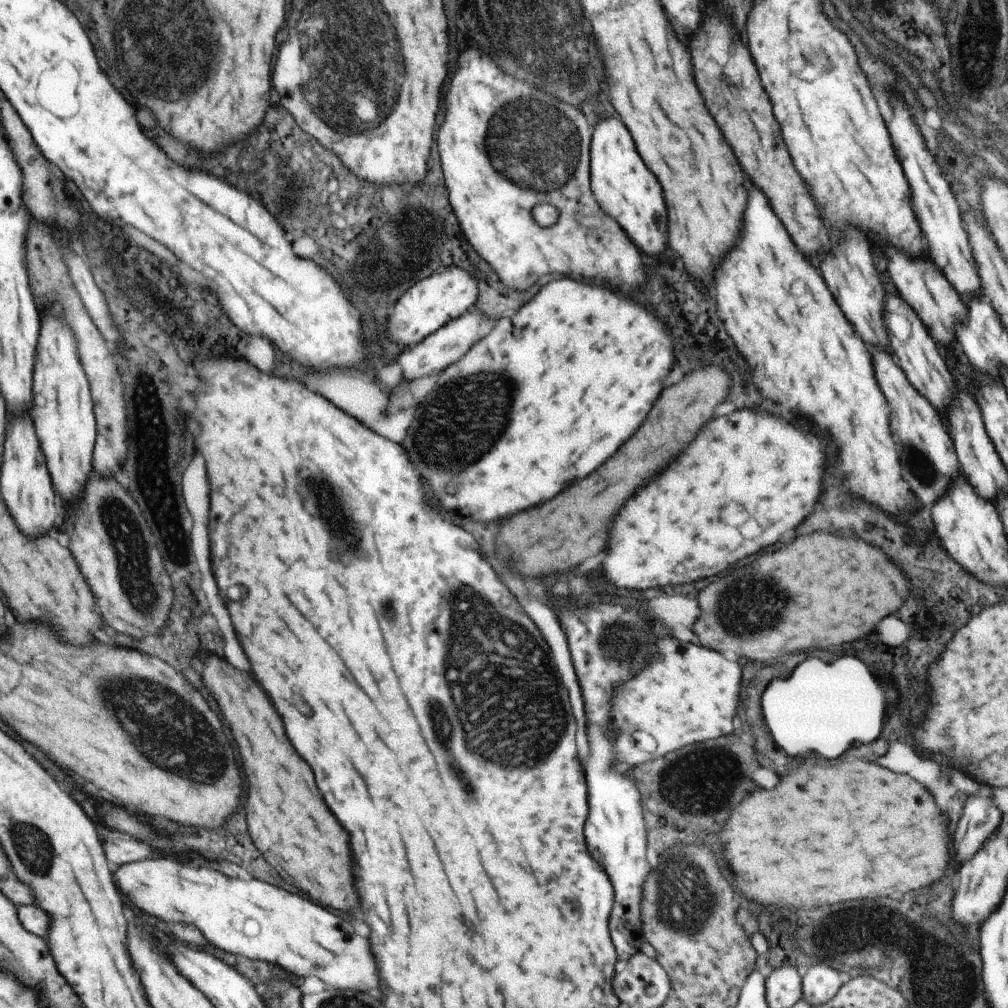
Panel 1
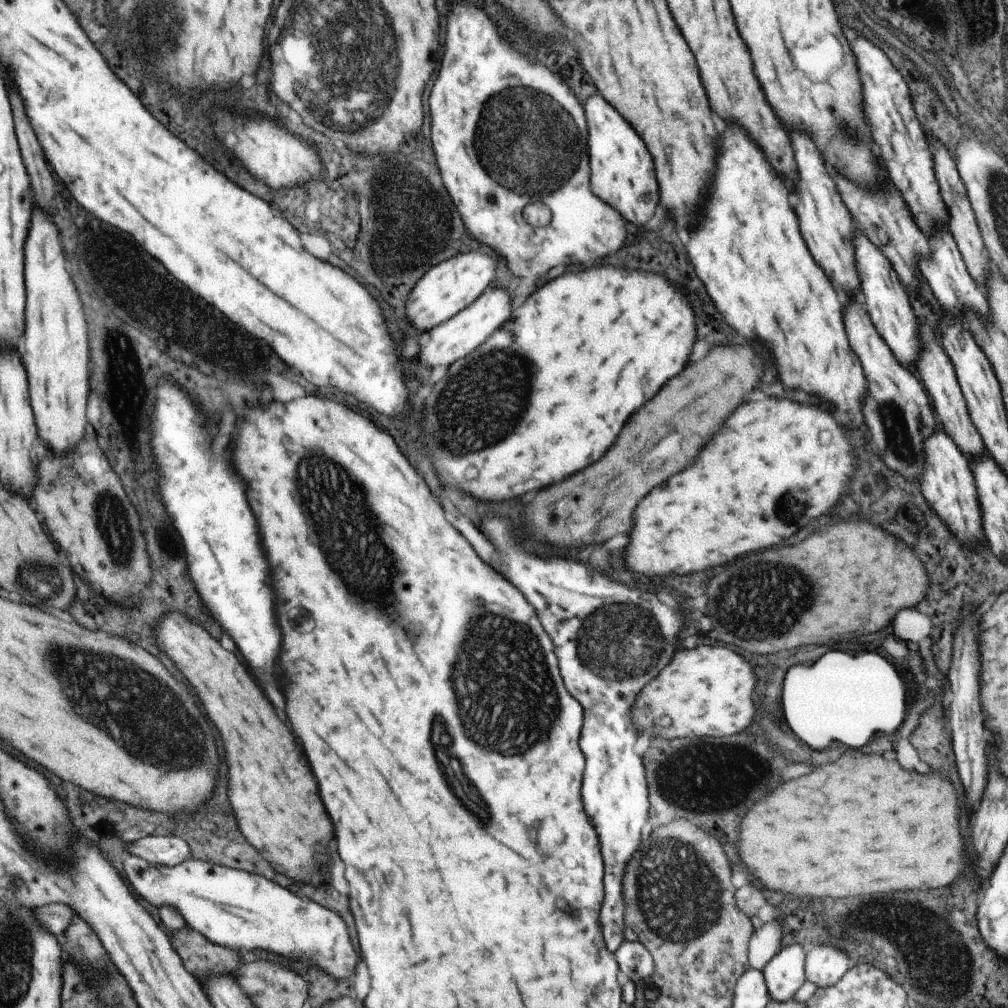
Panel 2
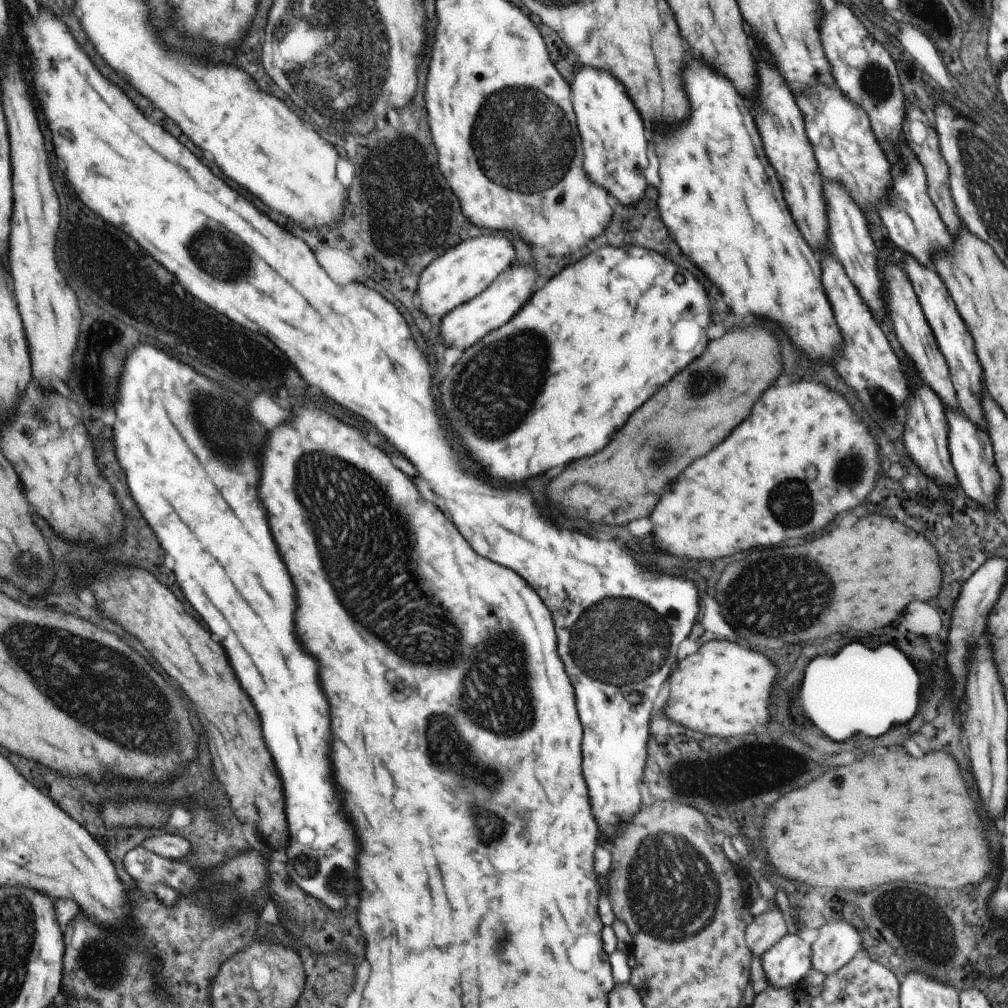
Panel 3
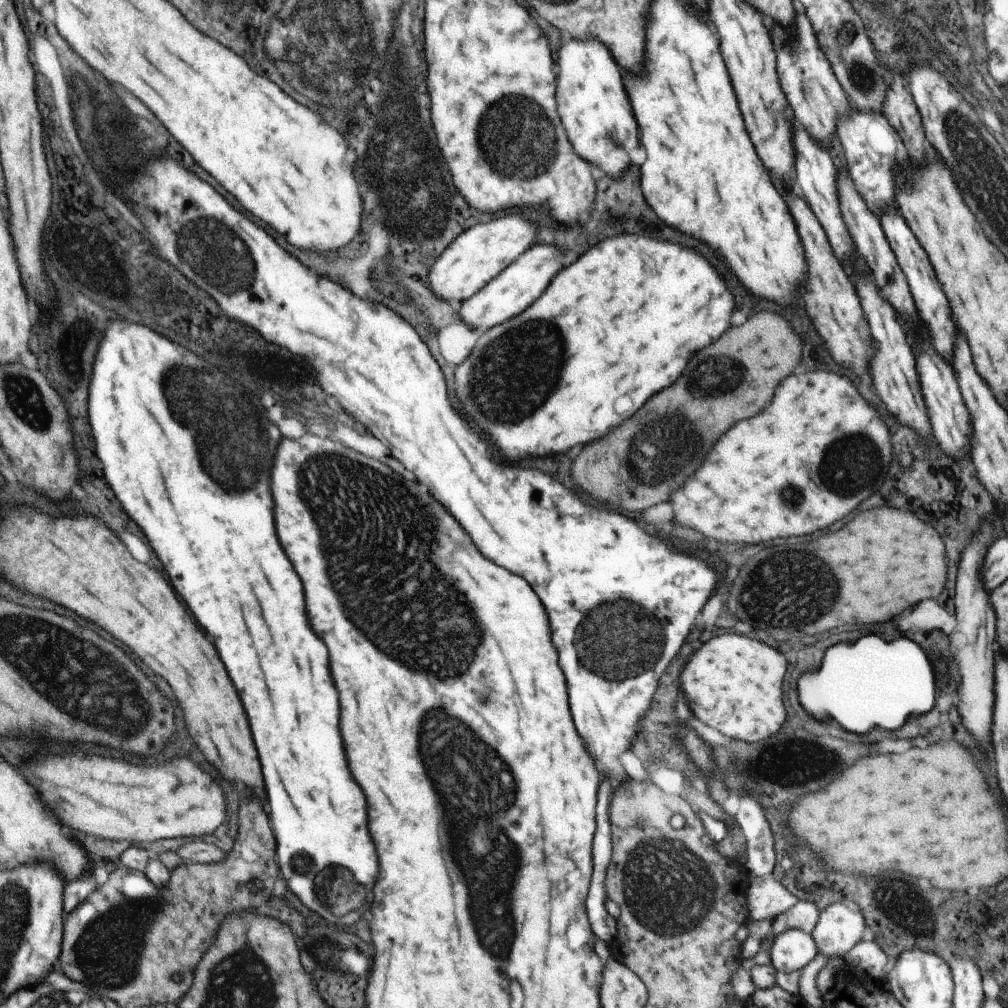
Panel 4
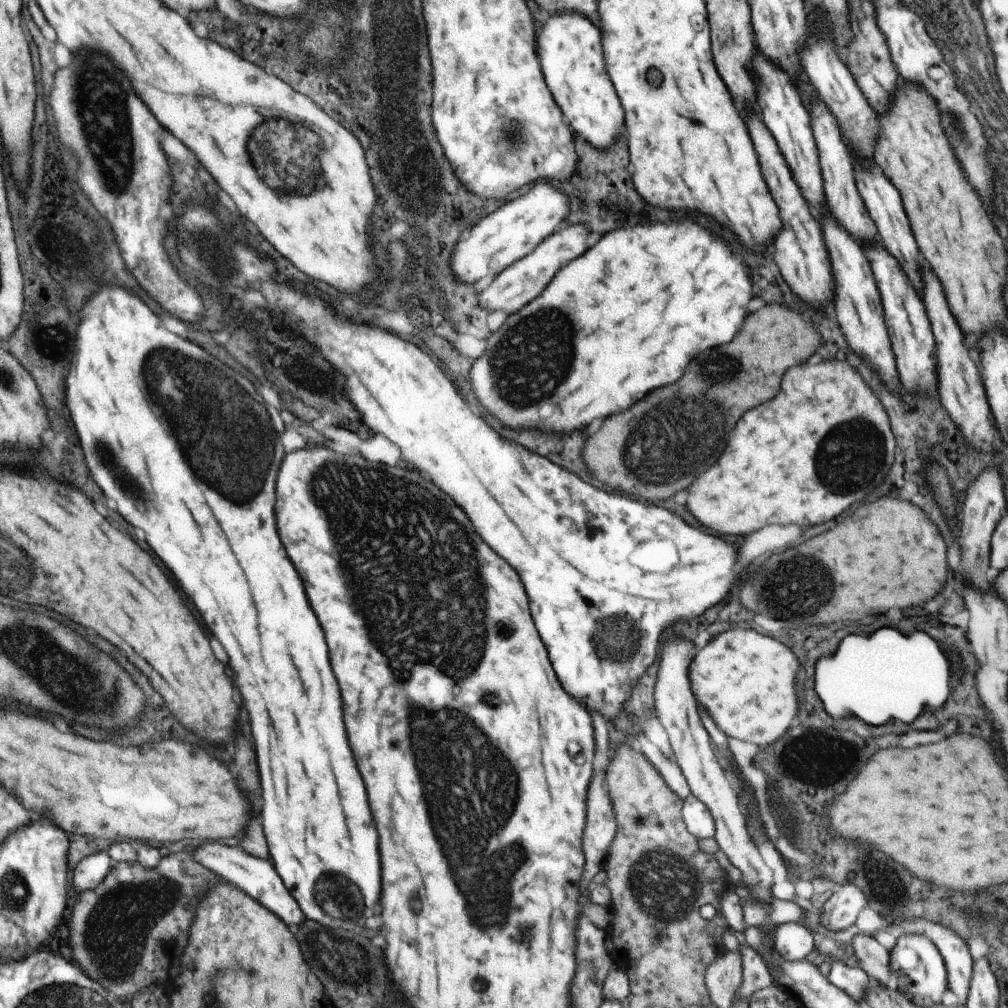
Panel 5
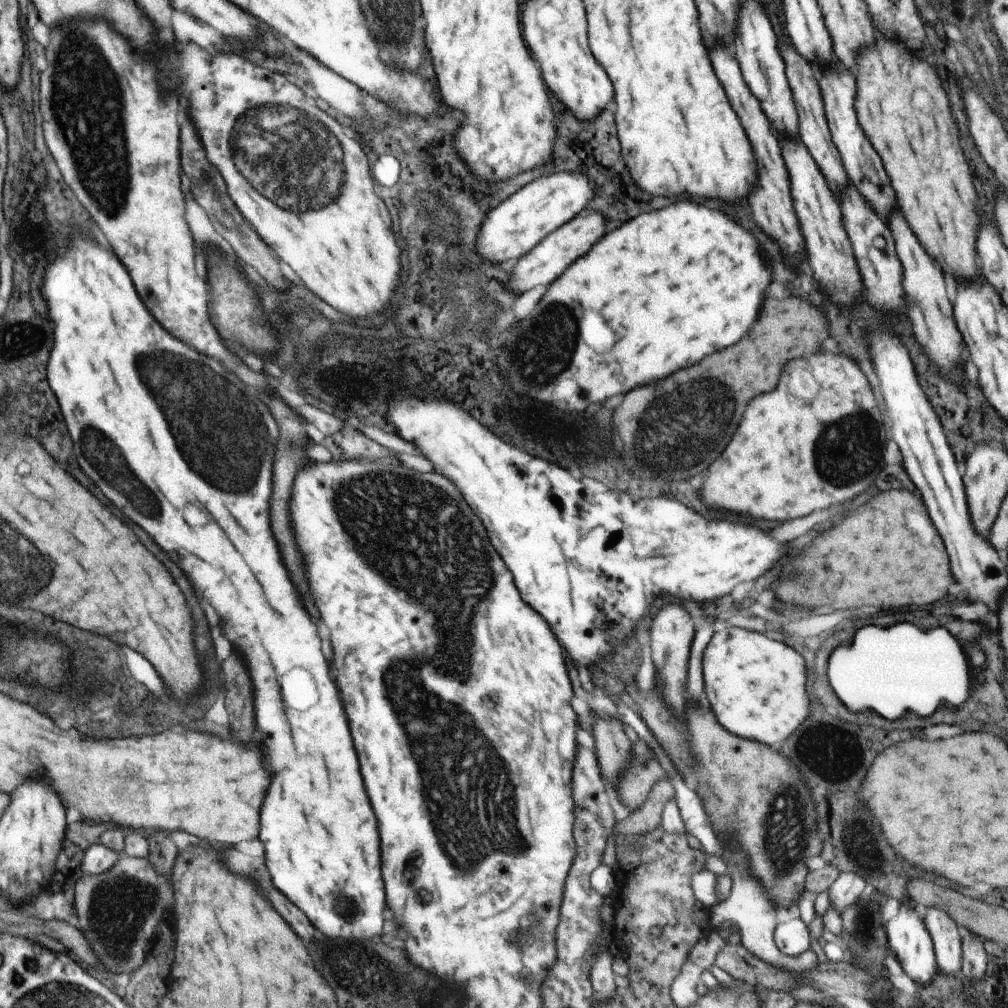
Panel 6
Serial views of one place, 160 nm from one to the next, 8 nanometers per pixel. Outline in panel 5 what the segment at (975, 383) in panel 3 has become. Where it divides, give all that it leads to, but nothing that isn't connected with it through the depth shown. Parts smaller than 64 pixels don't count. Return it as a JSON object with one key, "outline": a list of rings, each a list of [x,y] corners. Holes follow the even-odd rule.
{"outline":[[[856,160],[853,162],[853,170],[856,172],[856,184],[858,184],[858,190],[864,198],[864,204],[872,216],[872,220],[876,222],[878,226],[878,234],[882,238],[882,244],[886,246],[886,250],[898,260],[898,264],[902,266],[902,270],[906,272],[908,280],[912,282],[912,286],[916,288],[916,292],[920,292],[924,288],[924,282],[922,282],[922,276],[920,276],[920,264],[918,264],[918,244],[914,240],[914,236],[910,234],[908,230],[908,218],[906,218],[906,212],[902,208],[902,200],[900,200],[900,194],[898,190],[880,174],[874,174],[874,172],[866,172]]]}

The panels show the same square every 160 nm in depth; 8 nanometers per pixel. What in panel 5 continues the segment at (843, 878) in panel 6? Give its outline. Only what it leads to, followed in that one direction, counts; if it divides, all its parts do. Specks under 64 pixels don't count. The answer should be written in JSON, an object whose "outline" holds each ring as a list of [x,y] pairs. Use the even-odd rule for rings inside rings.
{"outline":[[[853,883],[839,889],[821,906],[821,915],[816,919],[826,930],[838,932],[850,928],[858,914],[866,910],[865,894]]]}

